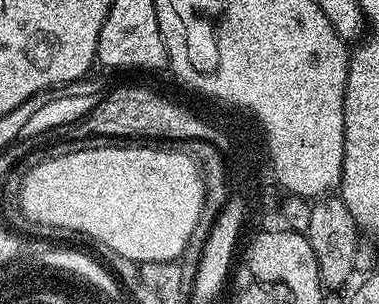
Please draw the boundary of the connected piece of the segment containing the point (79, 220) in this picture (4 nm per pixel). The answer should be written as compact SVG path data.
M113 144L110 147L97 150L82 150L72 155L59 156L58 159L47 160L39 164L26 175L24 182L18 188L20 206L24 209L23 217L30 221L42 221L44 224L57 225L60 228L70 229L77 235L85 234L96 242L101 242L112 254L120 254L134 262L174 262L188 249L189 242L193 241L193 234L199 224L200 213L204 206L204 176L201 167L195 159L184 153L180 148L175 150L155 150L152 144Z

